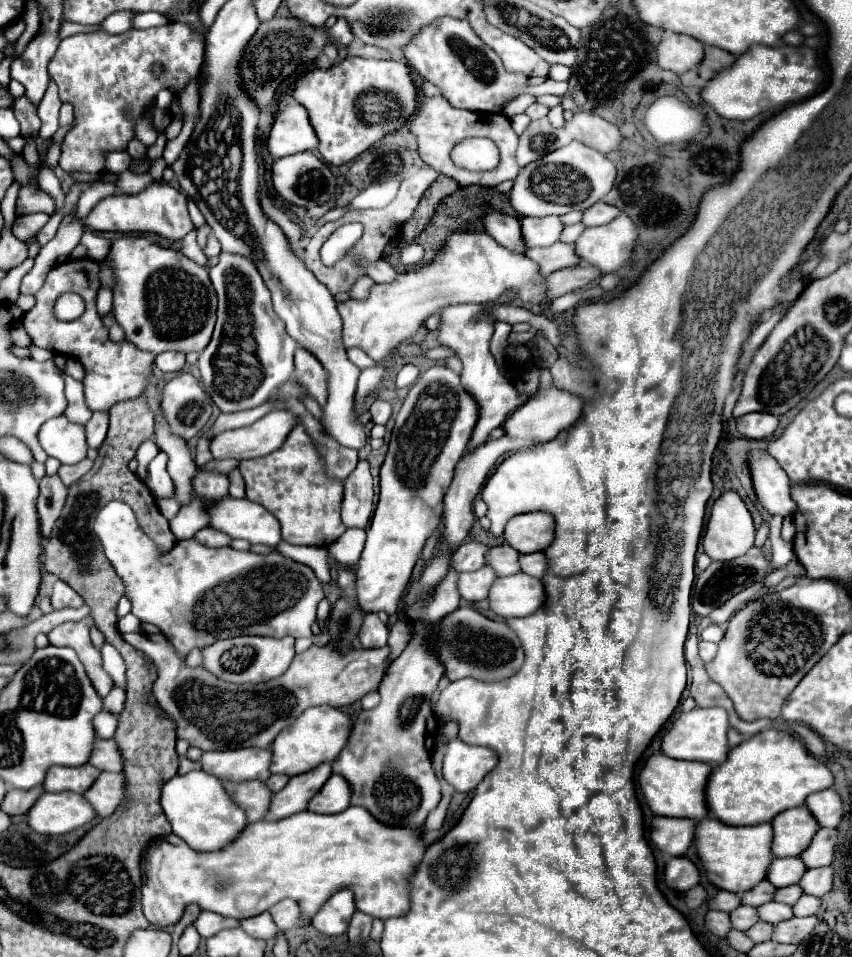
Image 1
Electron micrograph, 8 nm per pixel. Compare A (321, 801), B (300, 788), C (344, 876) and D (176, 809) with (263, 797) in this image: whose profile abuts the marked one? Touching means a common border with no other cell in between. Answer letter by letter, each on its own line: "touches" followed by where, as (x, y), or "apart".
A: apart
B: touches (270, 805)
C: touches (258, 821)
D: touches (236, 802)

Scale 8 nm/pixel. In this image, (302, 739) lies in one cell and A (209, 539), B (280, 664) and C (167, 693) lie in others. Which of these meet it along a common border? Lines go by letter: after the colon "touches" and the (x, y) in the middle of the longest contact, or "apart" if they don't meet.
A: apart
B: apart
C: touches (302, 712)

